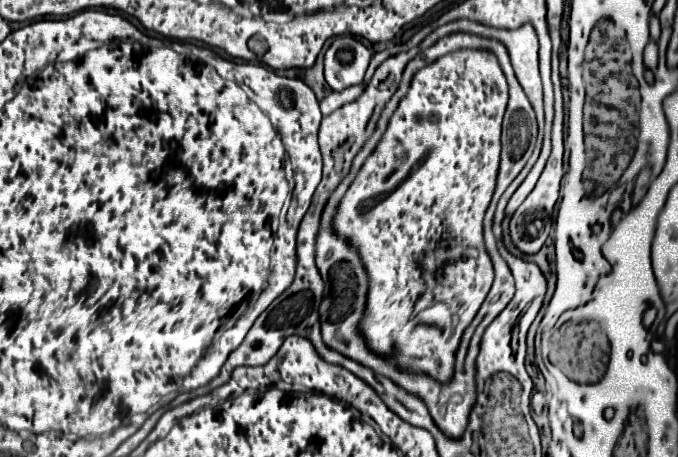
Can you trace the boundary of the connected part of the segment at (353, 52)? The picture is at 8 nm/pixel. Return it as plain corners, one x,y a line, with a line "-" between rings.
338,36
324,56
326,82
336,92
360,84
370,58
370,50
358,38

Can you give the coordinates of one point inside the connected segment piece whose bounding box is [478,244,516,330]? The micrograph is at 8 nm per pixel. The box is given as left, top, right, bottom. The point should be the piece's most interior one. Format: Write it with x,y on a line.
502,291

